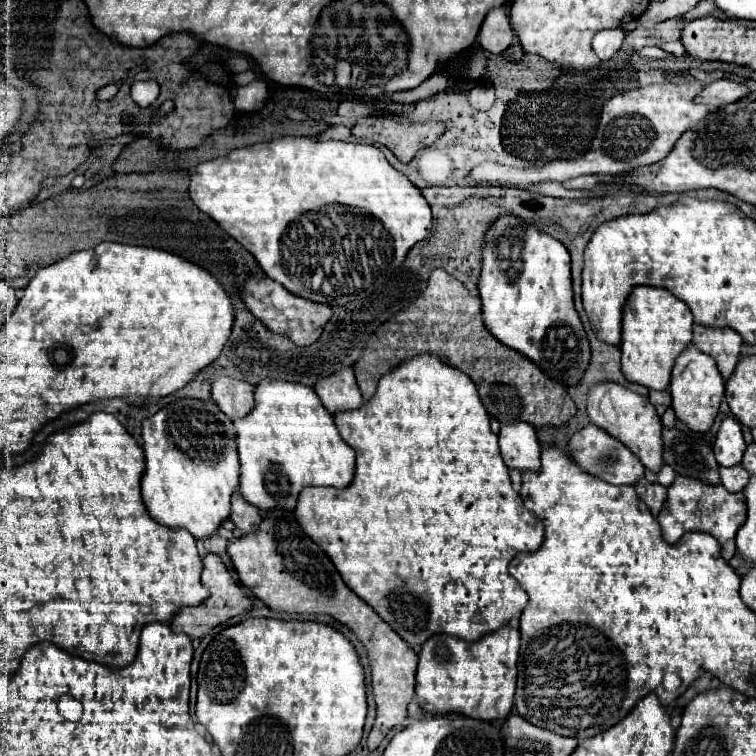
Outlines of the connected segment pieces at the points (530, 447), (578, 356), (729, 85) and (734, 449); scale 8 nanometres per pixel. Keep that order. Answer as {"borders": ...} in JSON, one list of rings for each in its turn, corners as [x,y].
{"borders":[[[[526,423],[502,425],[500,429],[500,451],[508,469],[536,471],[540,469],[540,443],[536,431]]],[[[514,215],[500,217],[486,233],[482,259],[482,277],[478,283],[482,299],[482,315],[486,329],[510,349],[522,353],[536,363],[550,379],[564,387],[576,387],[590,365],[590,343],[574,309],[574,291],[570,275],[570,255],[566,247],[550,235],[544,235],[536,227],[524,223]]],[[[720,79],[714,83],[708,83],[702,87],[702,91],[694,97],[696,103],[704,103],[712,109],[718,109],[720,105],[728,105],[738,101],[740,97],[746,97],[746,93],[750,93],[746,89],[744,83],[734,83],[728,79]]],[[[724,419],[714,443],[714,455],[718,463],[722,467],[740,465],[744,451],[746,451],[746,441],[742,437],[740,425],[734,419]]]]}

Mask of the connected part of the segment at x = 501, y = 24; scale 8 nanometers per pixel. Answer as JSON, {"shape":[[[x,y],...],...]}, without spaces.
{"shape":[[[496,7],[492,9],[480,29],[478,35],[478,43],[484,51],[494,53],[494,55],[502,55],[514,41],[514,31],[510,25],[510,17],[506,7]]]}

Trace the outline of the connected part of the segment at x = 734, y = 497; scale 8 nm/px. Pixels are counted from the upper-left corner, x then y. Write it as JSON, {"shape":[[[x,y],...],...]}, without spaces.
{"shape":[[[676,477],[674,485],[668,489],[666,507],[658,515],[662,537],[670,541],[670,545],[678,543],[682,533],[688,533],[688,531],[710,533],[720,543],[720,551],[726,561],[730,561],[730,557],[736,553],[734,535],[744,521],[746,521],[746,501],[742,493],[728,493],[722,485],[714,487],[690,477]]]}

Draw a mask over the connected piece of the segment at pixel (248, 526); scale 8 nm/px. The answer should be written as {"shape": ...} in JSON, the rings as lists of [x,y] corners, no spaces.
{"shape":[[[234,493],[232,497],[232,515],[230,519],[234,521],[234,525],[244,531],[246,535],[258,531],[260,523],[262,523],[262,511],[250,503],[246,503],[246,499],[240,493]]]}

